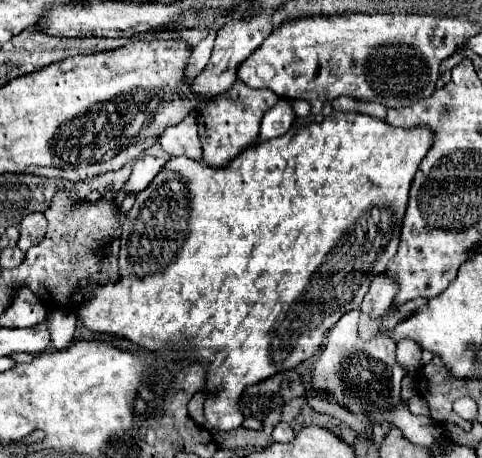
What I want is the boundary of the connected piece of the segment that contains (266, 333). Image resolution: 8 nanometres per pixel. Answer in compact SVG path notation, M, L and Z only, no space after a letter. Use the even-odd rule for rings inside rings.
M332 111L332 115L322 121L312 121L306 125L292 125L286 135L260 141L244 149L226 167L208 167L202 161L188 157L172 157L154 181L136 195L134 207L122 219L120 237L120 279L110 285L102 285L92 291L88 305L80 307L80 317L84 325L94 333L112 333L134 341L142 349L166 351L172 359L194 359L208 363L206 387L210 395L206 397L206 429L208 431L230 431L242 425L244 417L238 411L238 397L246 385L272 377L274 373L296 367L298 363L312 357L324 343L324 333L348 311L358 309L366 289L376 273L382 273L388 261L396 255L402 219L408 207L408 193L412 179L418 171L420 161L426 157L434 145L434 133L428 125L416 125L414 129L398 129L384 119L376 119L364 113L344 113Z

